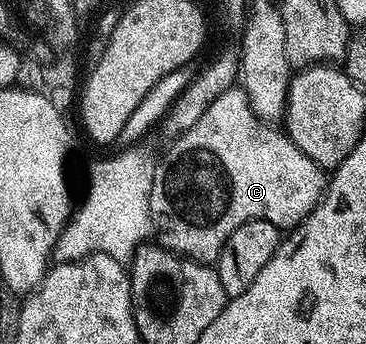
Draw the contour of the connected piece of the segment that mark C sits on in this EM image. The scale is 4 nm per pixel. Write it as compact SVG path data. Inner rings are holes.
M220 89L197 124L167 146L167 155L155 167L151 225L158 245L184 258L192 258L194 262L215 264L225 240L249 220L269 220L269 224L280 228L294 228L305 221L322 200L329 178L323 167L309 160L282 129L275 129L279 128L262 122L257 112L253 112L243 89Z

